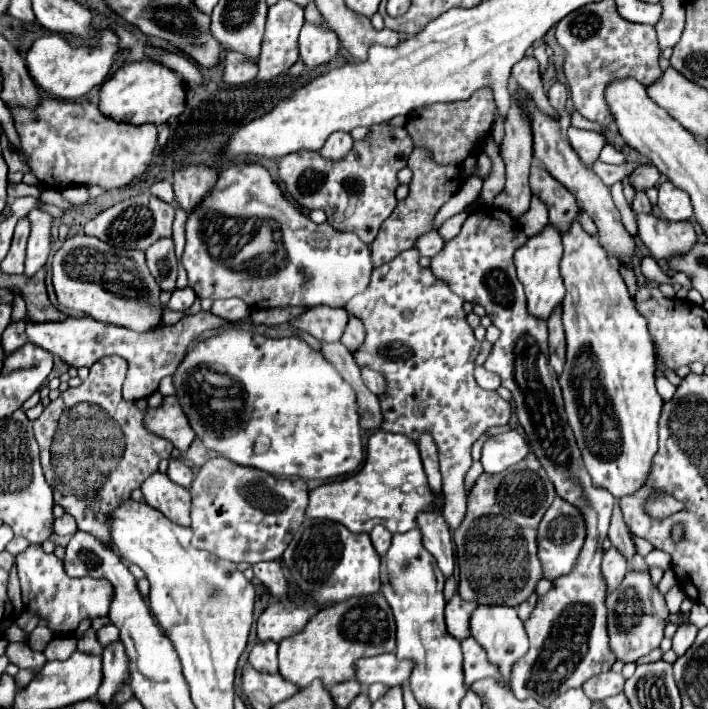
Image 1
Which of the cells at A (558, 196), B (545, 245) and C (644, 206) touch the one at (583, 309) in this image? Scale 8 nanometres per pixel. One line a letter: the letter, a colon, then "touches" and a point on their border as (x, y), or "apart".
A: touches (569, 226)
B: touches (559, 268)
C: apart

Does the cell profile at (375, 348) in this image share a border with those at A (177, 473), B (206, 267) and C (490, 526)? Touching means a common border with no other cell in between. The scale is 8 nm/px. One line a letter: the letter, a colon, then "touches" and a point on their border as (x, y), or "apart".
A: apart
B: touches (364, 289)
C: touches (464, 513)

